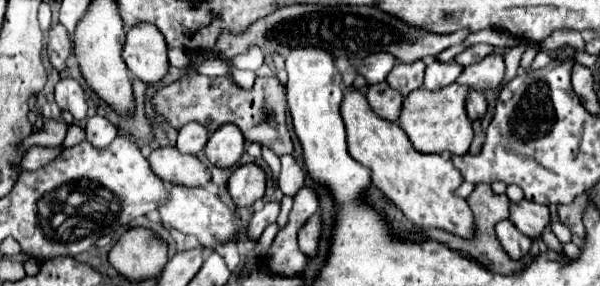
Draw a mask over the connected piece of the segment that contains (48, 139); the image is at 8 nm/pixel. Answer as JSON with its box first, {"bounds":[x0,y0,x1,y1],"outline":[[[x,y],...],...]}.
{"bounds":[21,119,67,153],"outline":[[[51,119],[51,121],[47,123],[47,129],[29,135],[27,141],[21,143],[21,153],[29,151],[31,147],[37,147],[37,145],[53,145],[53,147],[57,147],[57,145],[63,143],[65,133],[67,133],[67,125],[65,125],[63,121]]]}

